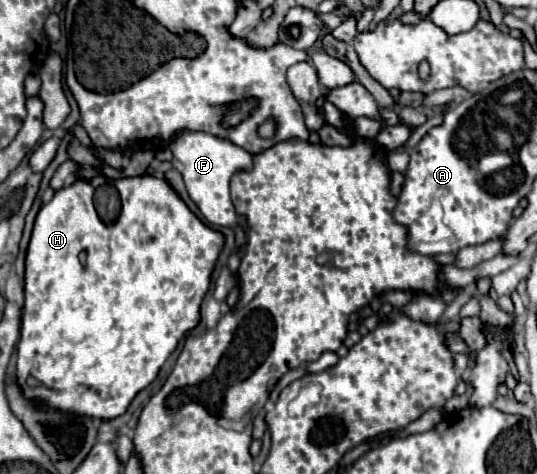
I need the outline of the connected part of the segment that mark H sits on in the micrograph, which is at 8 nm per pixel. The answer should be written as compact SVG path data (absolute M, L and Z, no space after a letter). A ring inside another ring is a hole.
M143 174L143 176L135 176L135 178L119 178L113 184L117 184L117 192L103 175L91 180L81 178L81 180L75 180L73 184L57 190L53 194L53 198L41 206L41 210L35 218L35 226L33 226L33 234L31 234L27 258L25 258L25 304L23 304L23 316L21 316L21 342L17 346L17 382L21 382L21 386L25 386L25 394L29 394L29 398L41 398L41 402L45 400L47 406L57 406L57 410L73 410L73 414L89 414L89 416L101 418L101 420L121 416L127 410L127 406L131 404L131 400L135 398L135 394L141 392L147 384L151 384L155 380L155 376L159 374L159 368L165 364L165 360L177 348L179 340L185 338L185 334L199 324L199 306L201 306L203 296L209 290L211 272L213 272L219 252L225 244L225 236L221 232L209 228L207 224L203 224L189 210L189 206L181 200L177 190L167 180ZM81 252L85 252L85 256L87 256L85 264L79 260Z

